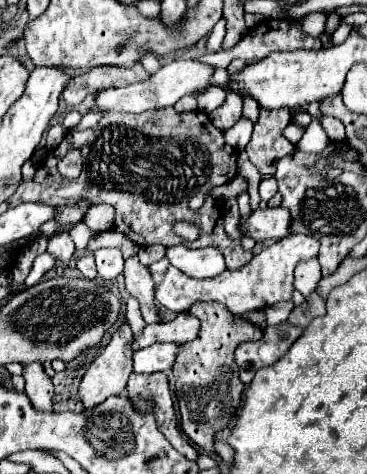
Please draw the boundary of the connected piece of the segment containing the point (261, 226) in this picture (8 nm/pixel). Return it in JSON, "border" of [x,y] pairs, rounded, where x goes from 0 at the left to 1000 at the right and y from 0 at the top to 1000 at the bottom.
{"border":[[[706,439],[695,443],[657,477],[668,498],[689,506],[733,506],[733,502],[777,502],[787,494],[793,456],[782,439]]]}

